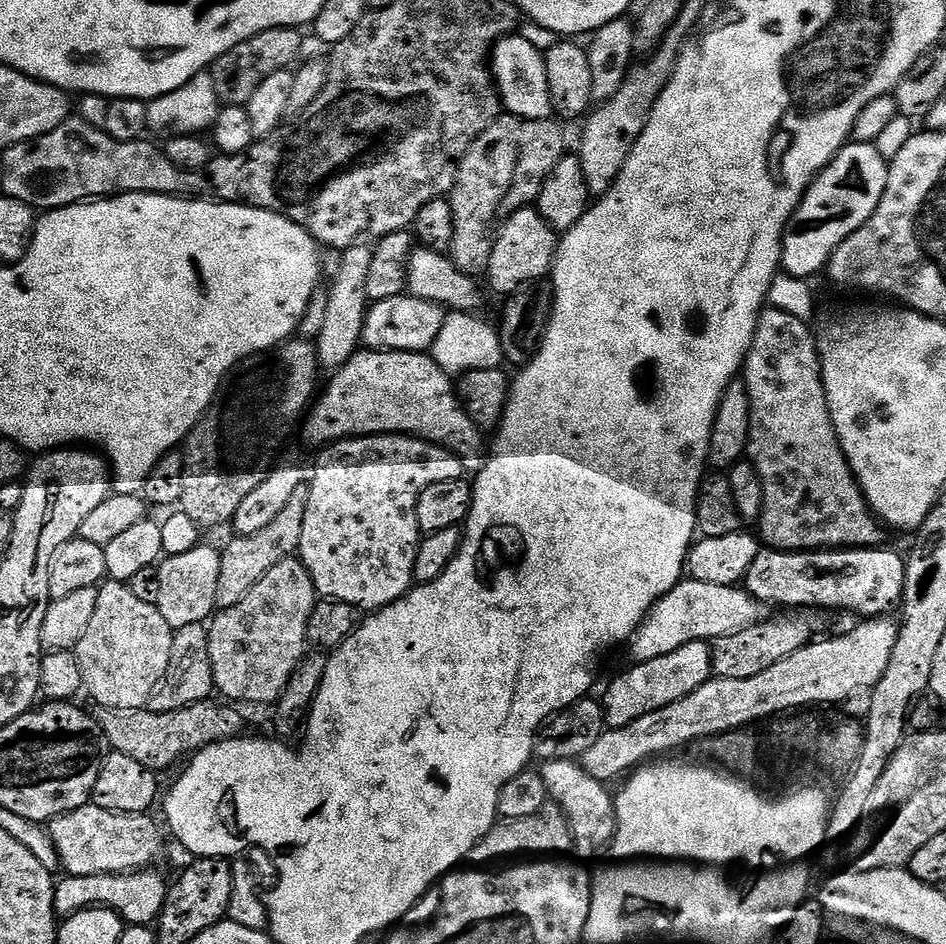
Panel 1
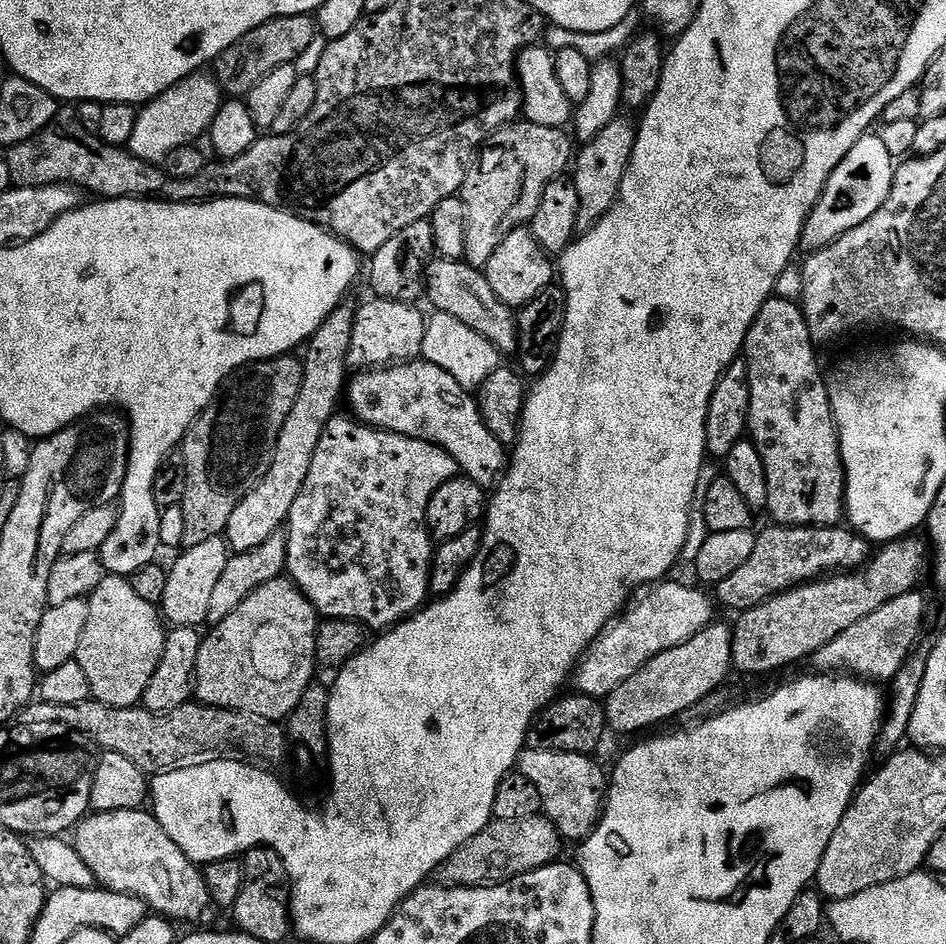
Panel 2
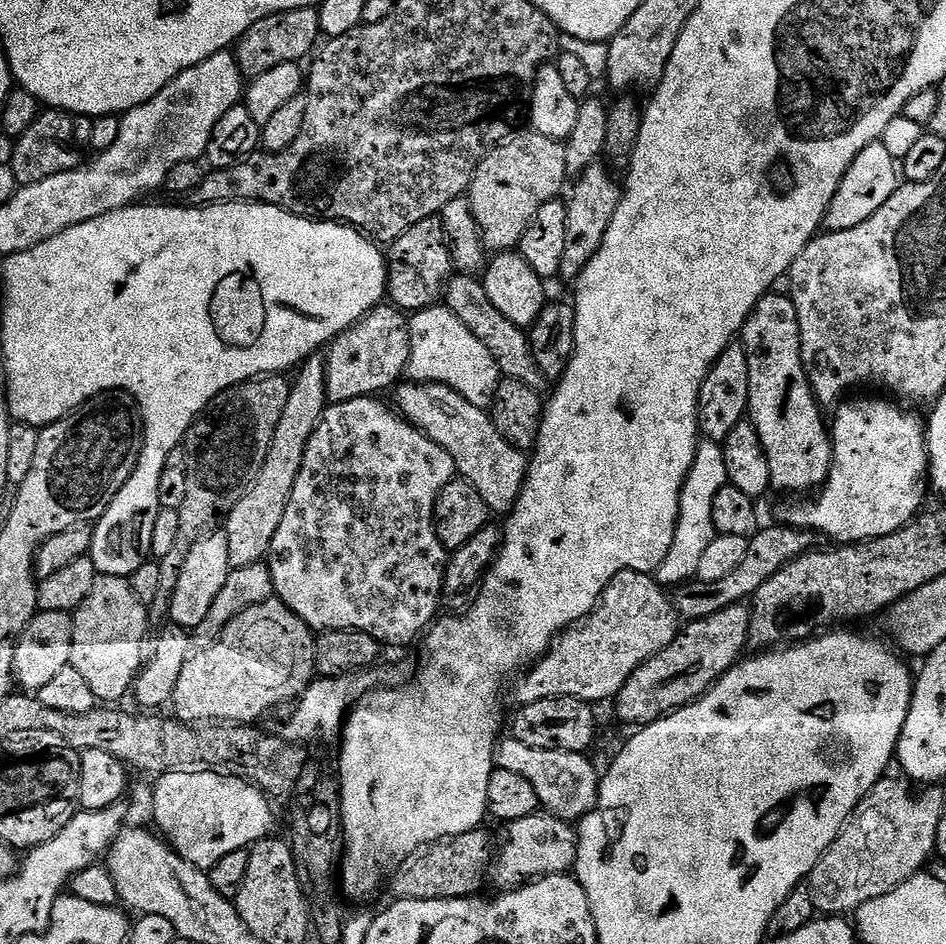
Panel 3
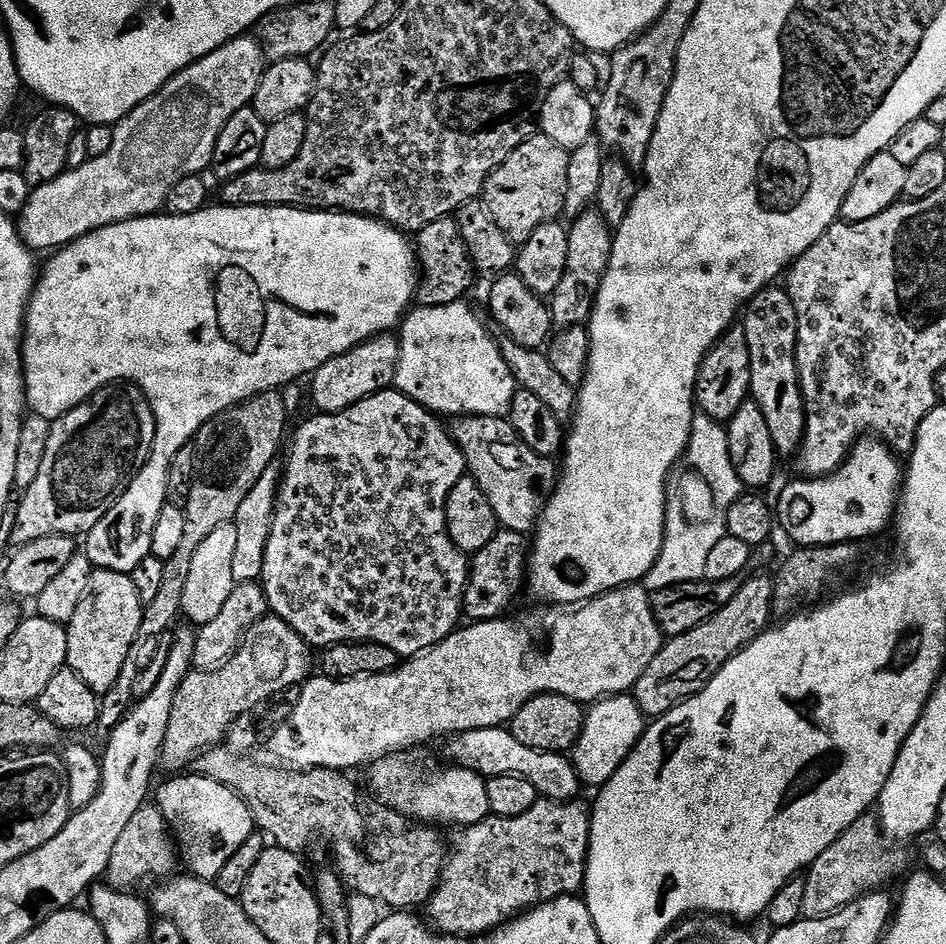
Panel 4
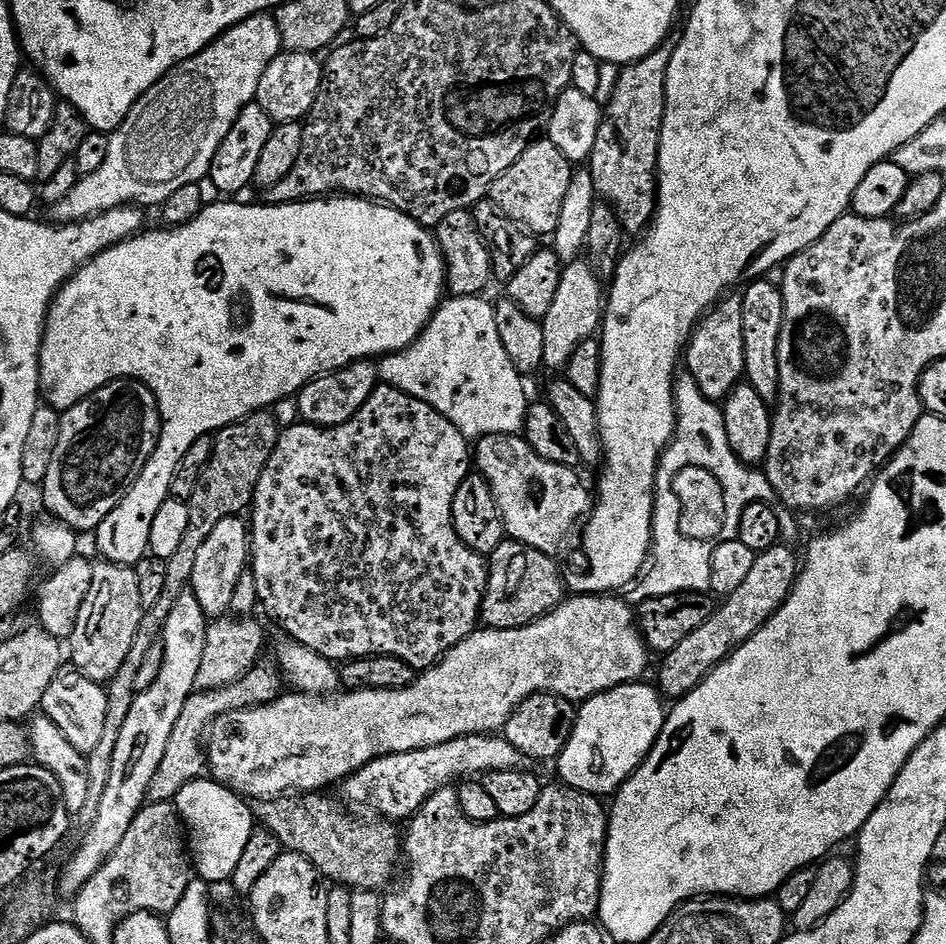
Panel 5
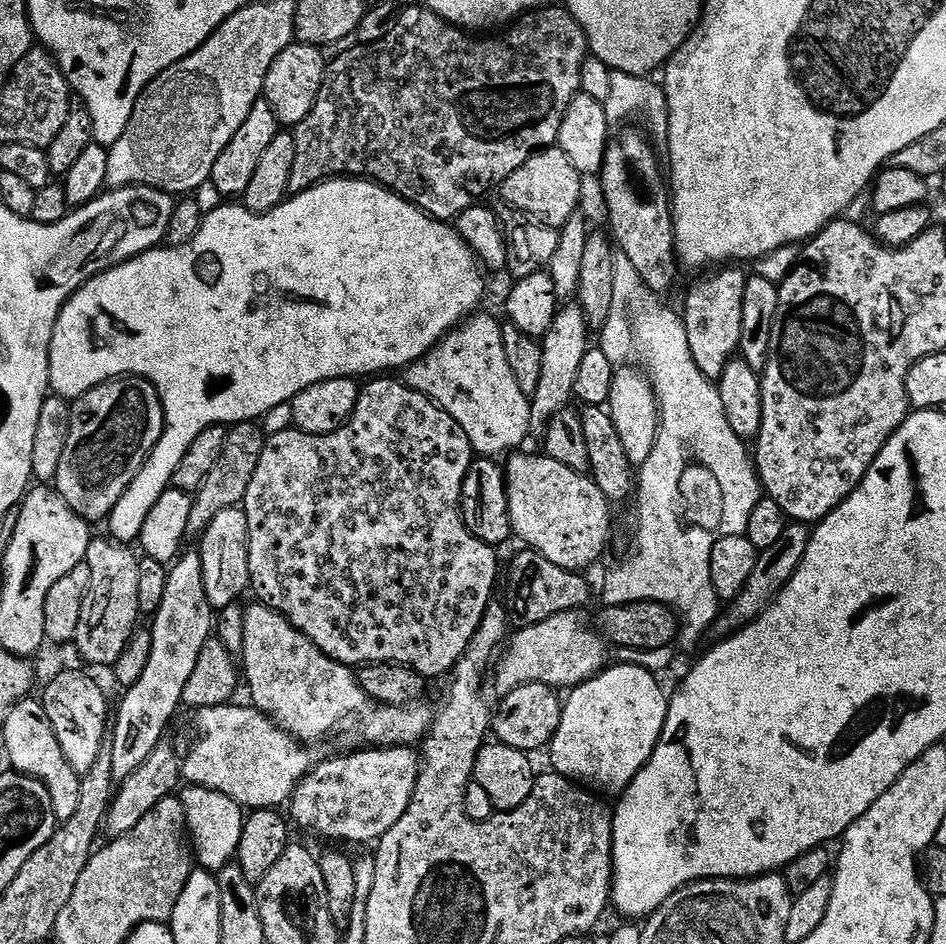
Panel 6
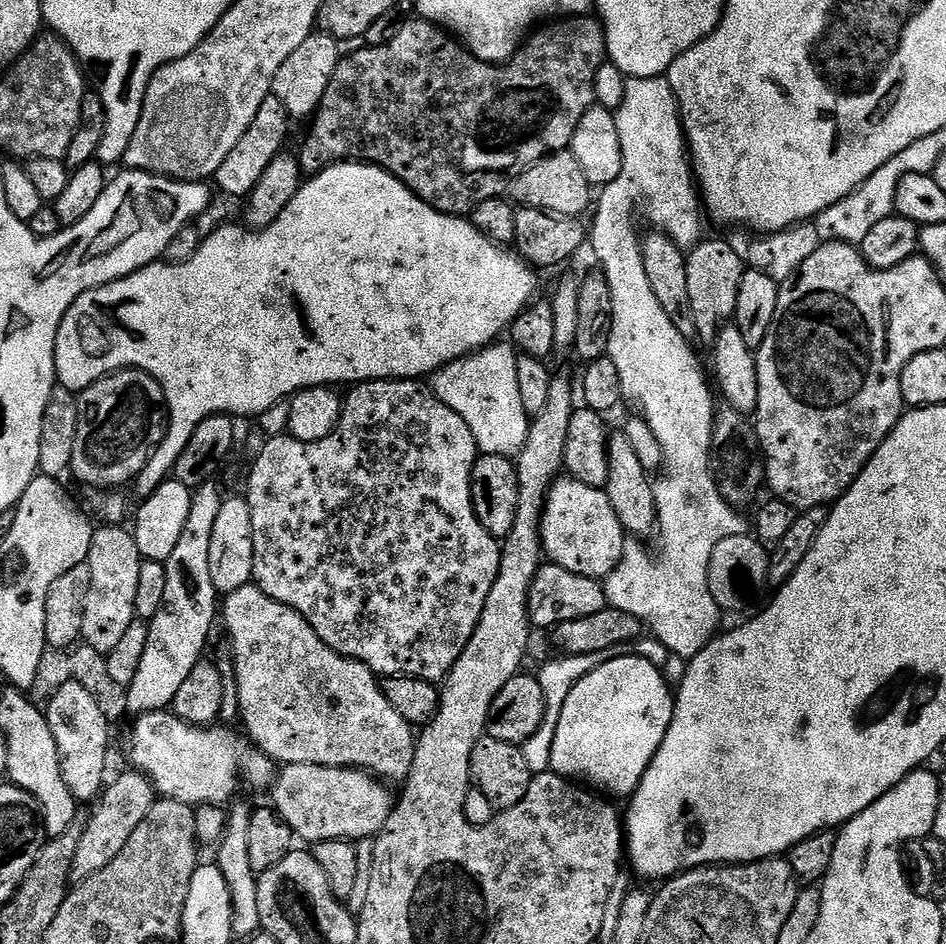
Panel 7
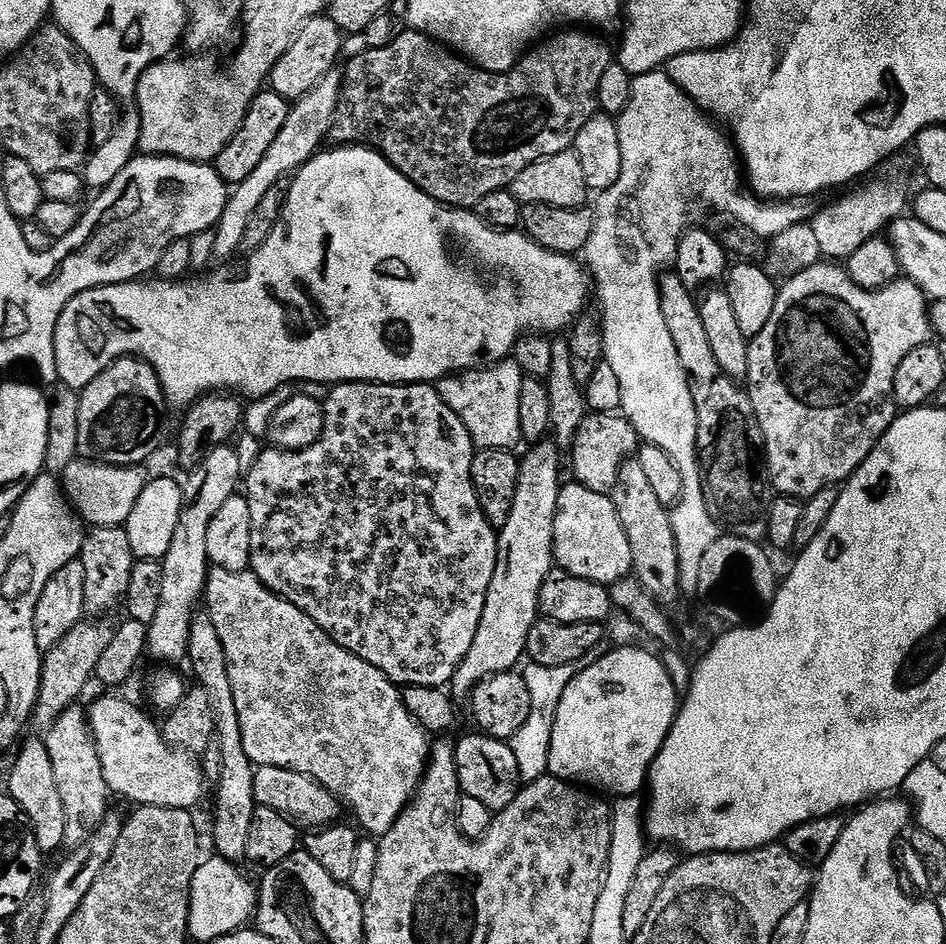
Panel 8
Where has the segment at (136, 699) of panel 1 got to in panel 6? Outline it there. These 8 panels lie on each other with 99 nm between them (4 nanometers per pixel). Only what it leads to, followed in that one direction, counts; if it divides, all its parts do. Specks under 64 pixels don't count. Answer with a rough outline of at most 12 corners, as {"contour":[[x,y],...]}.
{"contour":[[93,539],[74,648],[115,665],[138,606],[140,560]]}

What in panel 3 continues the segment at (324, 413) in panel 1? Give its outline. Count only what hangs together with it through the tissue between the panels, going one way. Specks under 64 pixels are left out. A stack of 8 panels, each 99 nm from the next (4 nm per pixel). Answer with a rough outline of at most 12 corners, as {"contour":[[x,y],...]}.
{"contour":[[404,382],[395,411],[454,458],[489,513],[511,512],[529,457],[445,384]]}

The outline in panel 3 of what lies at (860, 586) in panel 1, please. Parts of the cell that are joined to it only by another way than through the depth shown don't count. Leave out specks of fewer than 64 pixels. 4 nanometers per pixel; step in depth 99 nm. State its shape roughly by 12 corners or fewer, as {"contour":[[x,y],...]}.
{"contour":[[779,522],[748,541],[746,558],[718,582],[674,592],[677,613],[705,620],[745,603],[762,582],[813,547],[807,528]]}

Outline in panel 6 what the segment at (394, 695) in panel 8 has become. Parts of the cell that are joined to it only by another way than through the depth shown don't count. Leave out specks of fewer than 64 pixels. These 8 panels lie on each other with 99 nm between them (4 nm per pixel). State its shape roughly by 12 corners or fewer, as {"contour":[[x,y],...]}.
{"contour":[[244,608],[251,707],[295,740],[366,704],[349,665],[286,617]]}

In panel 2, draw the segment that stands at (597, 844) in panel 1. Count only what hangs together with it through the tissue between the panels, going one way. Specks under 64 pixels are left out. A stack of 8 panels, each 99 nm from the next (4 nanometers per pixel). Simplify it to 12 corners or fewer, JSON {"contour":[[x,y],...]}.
{"contour":[[525,747],[518,770],[543,815],[584,841],[606,804],[604,772],[583,752]]}

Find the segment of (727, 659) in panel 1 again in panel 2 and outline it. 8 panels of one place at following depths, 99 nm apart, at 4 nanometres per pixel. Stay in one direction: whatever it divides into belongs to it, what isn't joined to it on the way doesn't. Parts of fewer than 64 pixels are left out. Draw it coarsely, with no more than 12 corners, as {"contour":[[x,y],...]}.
{"contour":[[913,534],[855,571],[739,613],[733,669],[807,661],[886,602],[917,591],[929,545]]}

